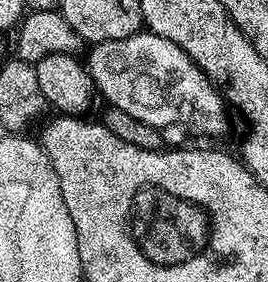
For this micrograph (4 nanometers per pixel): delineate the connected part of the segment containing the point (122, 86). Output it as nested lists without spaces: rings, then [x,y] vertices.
[[[143,29],[136,32],[135,35],[129,35],[123,39],[117,39],[116,41],[104,41],[103,43],[95,43],[89,48],[88,56],[90,55],[90,63],[88,59],[88,70],[94,86],[96,88],[97,94],[102,95],[107,99],[109,106],[111,108],[116,108],[125,111],[129,116],[136,118],[137,121],[143,122],[144,125],[157,127],[159,129],[166,126],[176,126],[179,129],[186,127],[191,127],[194,131],[199,131],[202,135],[218,135],[226,127],[226,109],[228,110],[228,103],[224,98],[221,90],[214,86],[214,82],[210,80],[207,75],[200,70],[193,61],[188,57],[188,53],[184,53],[184,49],[180,49],[180,45],[172,45],[172,41],[168,41],[164,37],[159,35],[153,35],[149,29]]]

